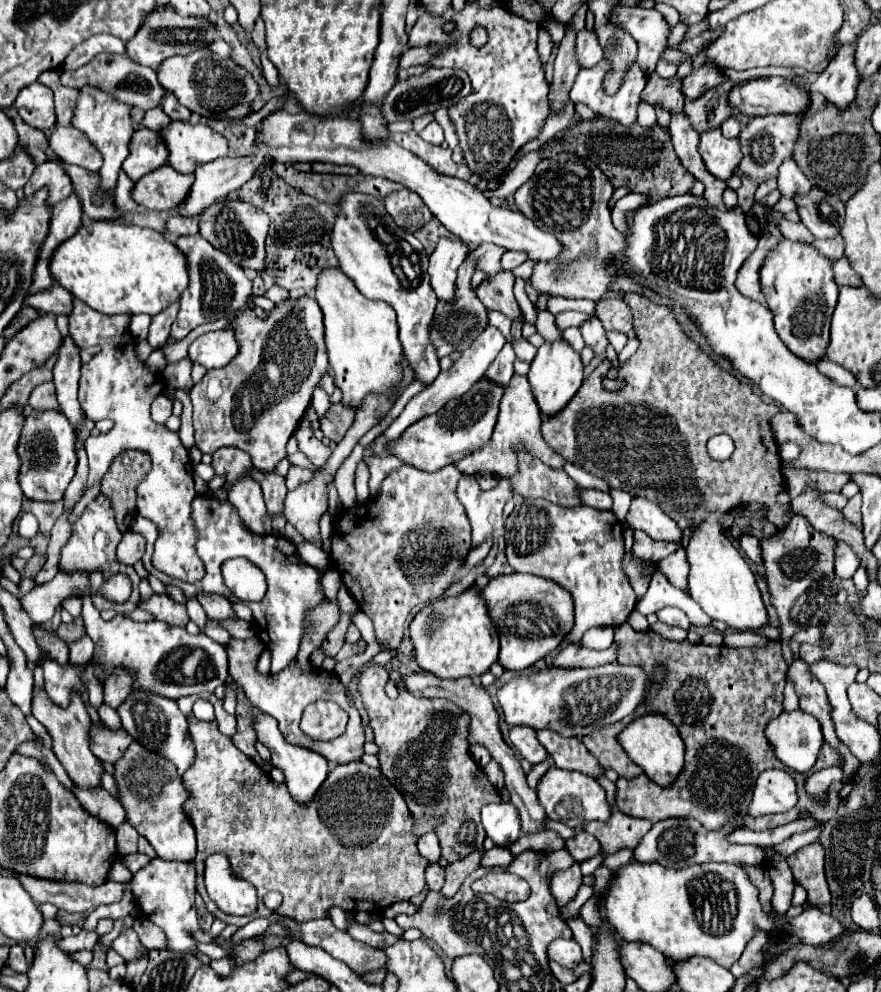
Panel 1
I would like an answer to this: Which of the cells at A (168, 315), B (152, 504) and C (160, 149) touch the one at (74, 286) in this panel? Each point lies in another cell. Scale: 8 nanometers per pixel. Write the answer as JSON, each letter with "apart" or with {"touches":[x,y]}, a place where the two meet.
{"A":{"touches":[165,308]},"B":{"touches":[100,311]},"C":"apart"}

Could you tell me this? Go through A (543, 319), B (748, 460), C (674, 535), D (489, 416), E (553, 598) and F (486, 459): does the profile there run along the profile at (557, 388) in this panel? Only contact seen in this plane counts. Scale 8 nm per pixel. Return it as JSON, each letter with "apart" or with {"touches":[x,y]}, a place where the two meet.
{"A":{"touches":[555,340]},"B":{"touches":[567,404]},"C":"apart","D":"apart","E":"apart","F":{"touches":[534,397]}}

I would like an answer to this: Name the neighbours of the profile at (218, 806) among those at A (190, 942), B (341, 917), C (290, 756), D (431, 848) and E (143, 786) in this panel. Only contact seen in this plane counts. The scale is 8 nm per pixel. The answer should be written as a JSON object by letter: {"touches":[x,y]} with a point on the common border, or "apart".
{"A":{"touches":[196,896]},"B":{"touches":[339,907]},"C":{"touches":[311,798]},"D":{"touches":[419,850]},"E":{"touches":[188,819]}}

